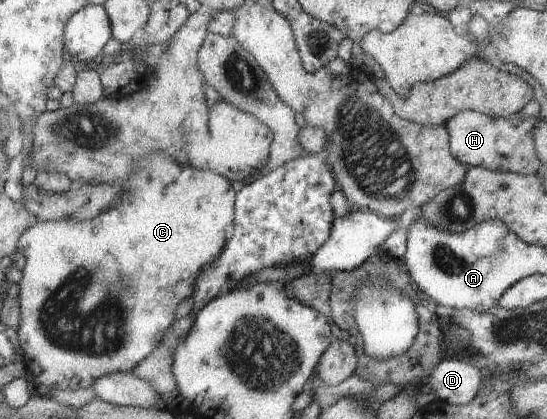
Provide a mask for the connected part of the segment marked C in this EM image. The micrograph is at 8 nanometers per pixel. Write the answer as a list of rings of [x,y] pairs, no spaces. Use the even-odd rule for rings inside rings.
[[[154,153],[146,159],[146,163],[140,163],[140,167],[138,167],[138,171],[134,171],[134,179],[130,179],[130,183],[132,183],[130,187],[128,187],[128,183],[121,185],[123,190],[128,191],[128,195],[118,203],[118,207],[110,207],[110,211],[104,211],[96,219],[80,221],[68,218],[62,221],[39,221],[34,229],[29,229],[22,235],[20,251],[27,257],[27,266],[23,270],[23,278],[19,282],[22,325],[20,325],[18,333],[20,333],[20,343],[25,351],[24,359],[28,369],[36,375],[36,379],[31,383],[34,394],[42,396],[50,389],[66,391],[69,389],[70,383],[74,383],[74,377],[80,377],[83,388],[90,388],[98,383],[98,379],[105,378],[106,375],[134,372],[137,365],[144,362],[161,345],[163,338],[177,320],[178,307],[186,299],[193,297],[194,291],[197,291],[198,277],[208,267],[217,263],[227,248],[227,242],[237,218],[237,192],[228,177],[213,170],[182,165],[168,153]]]

